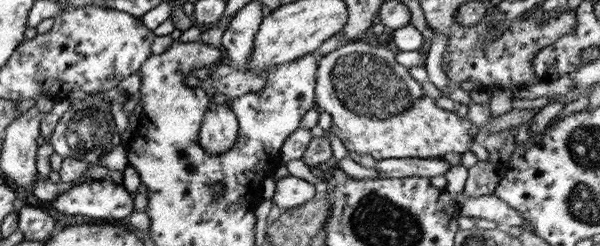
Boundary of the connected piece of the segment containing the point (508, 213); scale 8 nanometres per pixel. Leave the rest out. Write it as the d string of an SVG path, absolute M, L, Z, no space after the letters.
M465 190L453 197L454 205L460 215L475 219L494 220L499 227L523 226L527 221L523 215L511 208L495 194L467 196Z

